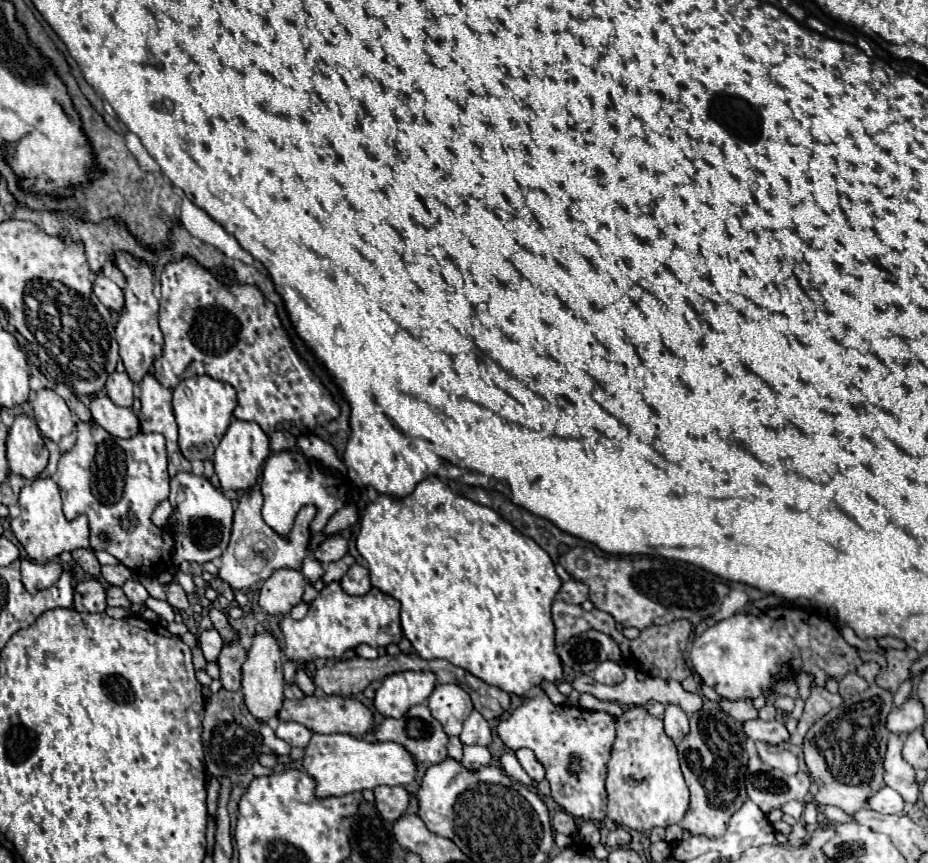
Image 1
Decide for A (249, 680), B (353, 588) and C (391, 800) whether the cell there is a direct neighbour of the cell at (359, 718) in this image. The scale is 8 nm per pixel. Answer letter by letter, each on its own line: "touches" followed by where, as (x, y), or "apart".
A: touches (281, 706)
B: apart
C: apart

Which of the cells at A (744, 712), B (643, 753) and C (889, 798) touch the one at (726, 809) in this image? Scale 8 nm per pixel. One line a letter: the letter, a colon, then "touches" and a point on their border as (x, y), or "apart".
A: touches (729, 714)
B: touches (685, 782)
C: apart

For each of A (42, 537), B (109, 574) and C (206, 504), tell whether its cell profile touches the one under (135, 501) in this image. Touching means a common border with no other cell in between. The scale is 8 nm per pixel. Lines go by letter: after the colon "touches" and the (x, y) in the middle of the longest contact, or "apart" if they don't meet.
A: touches (76, 516)
B: touches (127, 567)
C: touches (172, 548)

